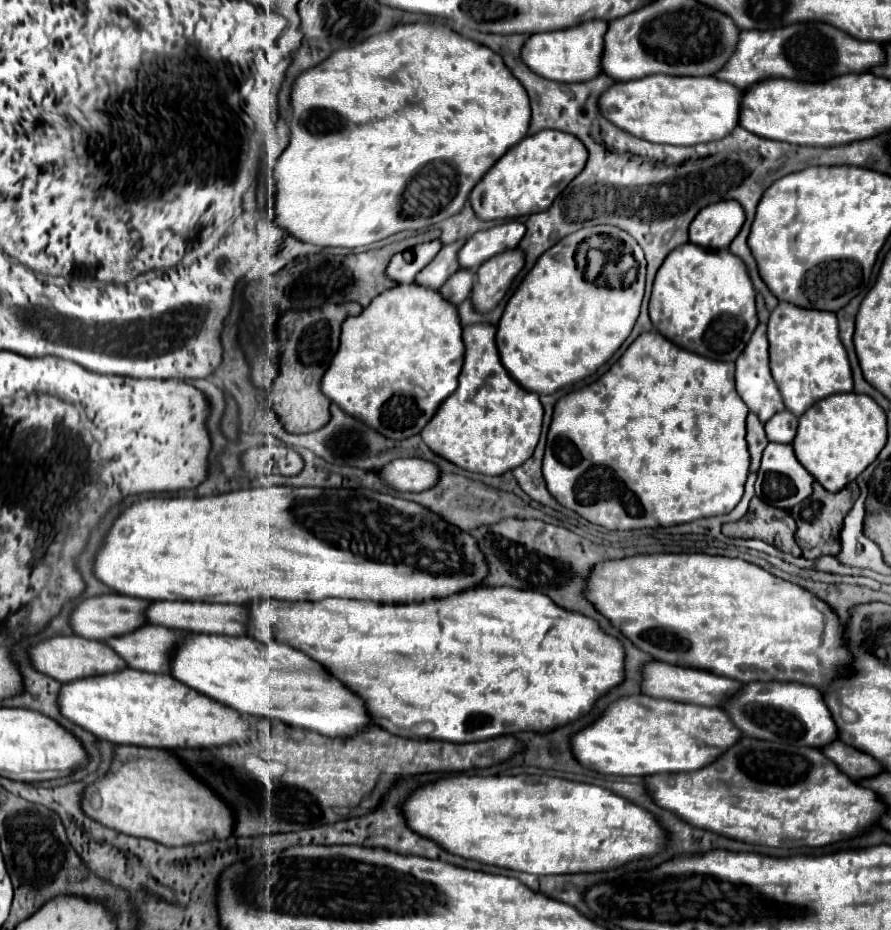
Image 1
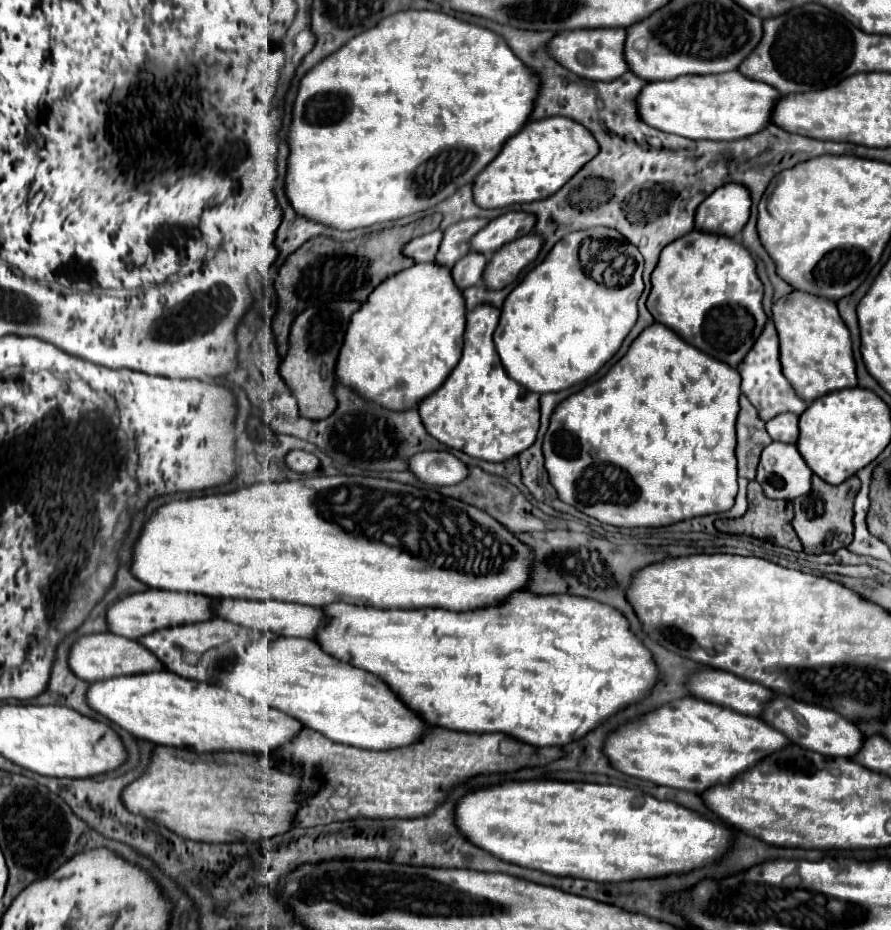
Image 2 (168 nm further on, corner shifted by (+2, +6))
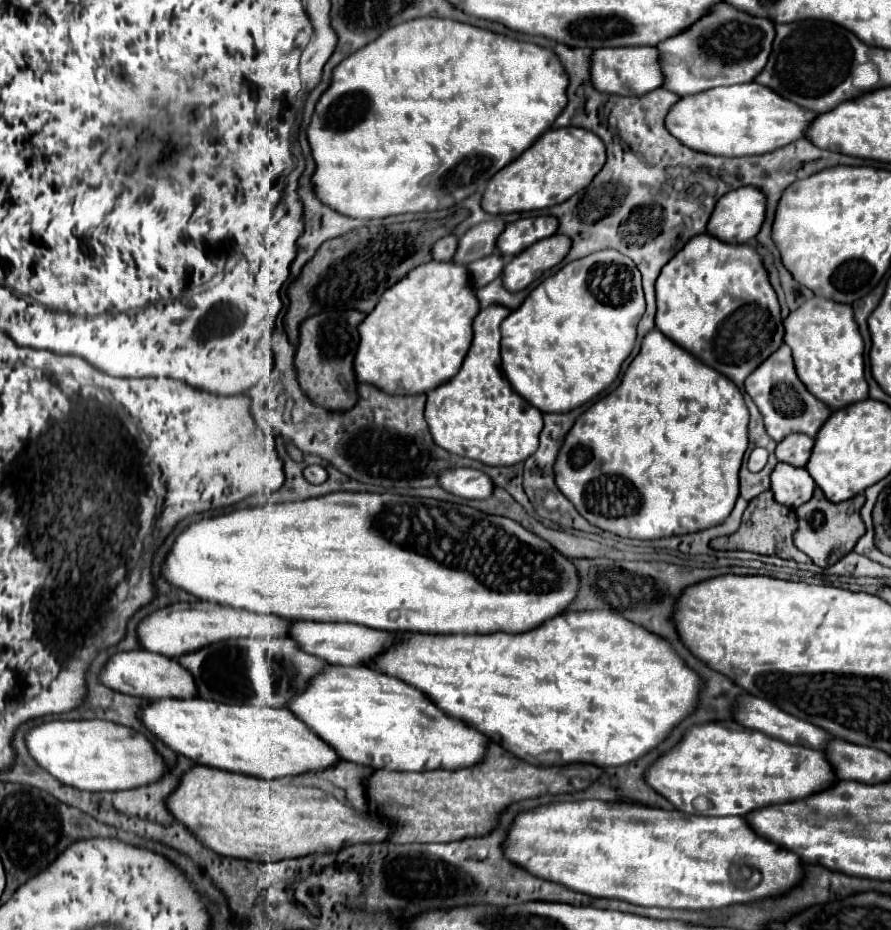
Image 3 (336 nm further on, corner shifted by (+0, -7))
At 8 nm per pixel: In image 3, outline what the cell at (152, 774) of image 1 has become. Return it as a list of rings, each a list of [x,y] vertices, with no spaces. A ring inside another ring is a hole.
[[[337,761],[317,773],[303,773],[303,775],[269,781],[269,779],[259,779],[243,773],[231,773],[223,769],[195,765],[181,777],[177,789],[169,793],[169,797],[165,799],[165,807],[209,851],[223,857],[275,863],[287,857],[303,857],[309,853],[337,851],[343,845],[385,841],[391,829],[383,819],[377,819],[371,813],[371,809],[367,807],[365,791],[361,787],[361,779],[365,779],[369,771],[373,769],[361,767],[351,761]]]

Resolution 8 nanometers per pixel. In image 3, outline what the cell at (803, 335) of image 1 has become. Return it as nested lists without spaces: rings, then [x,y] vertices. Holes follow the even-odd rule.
[[[809,299],[799,309],[789,313],[789,317],[783,321],[783,327],[785,327],[783,341],[793,351],[793,363],[795,363],[797,377],[809,389],[809,393],[813,393],[819,401],[823,401],[833,411],[867,399],[867,381],[863,375],[863,369],[865,369],[863,339],[859,335],[859,329],[857,329],[857,323],[853,319],[853,311],[849,305],[833,303],[831,299]]]

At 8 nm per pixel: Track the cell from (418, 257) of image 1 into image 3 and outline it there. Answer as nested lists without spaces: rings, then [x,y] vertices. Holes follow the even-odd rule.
[[[447,235],[433,245],[433,261],[451,261],[457,247],[457,237]]]

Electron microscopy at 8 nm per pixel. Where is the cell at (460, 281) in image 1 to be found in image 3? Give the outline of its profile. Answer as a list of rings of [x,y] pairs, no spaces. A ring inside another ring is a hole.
[[[495,251],[495,253],[491,253],[491,255],[485,257],[485,259],[477,259],[477,261],[469,263],[467,269],[469,269],[469,273],[471,273],[473,287],[475,287],[475,289],[481,289],[481,287],[485,287],[487,283],[491,283],[495,277],[501,275],[501,271],[503,271],[503,257]]]

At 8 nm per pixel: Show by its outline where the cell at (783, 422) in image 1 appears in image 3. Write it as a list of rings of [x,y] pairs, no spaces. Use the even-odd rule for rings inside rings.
[[[791,433],[787,435],[781,443],[777,443],[775,455],[779,461],[795,465],[795,467],[805,467],[809,455],[813,449],[813,439],[803,435],[803,433]]]

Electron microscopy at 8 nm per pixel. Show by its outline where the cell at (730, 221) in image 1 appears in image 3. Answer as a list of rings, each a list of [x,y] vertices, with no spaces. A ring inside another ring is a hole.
[[[739,187],[723,195],[707,223],[707,233],[725,243],[751,241],[765,217],[765,197],[757,187]]]

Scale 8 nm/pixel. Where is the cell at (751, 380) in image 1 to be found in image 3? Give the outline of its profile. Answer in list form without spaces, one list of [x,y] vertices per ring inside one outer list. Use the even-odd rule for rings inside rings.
[[[785,343],[773,355],[769,355],[769,359],[765,359],[765,363],[761,363],[761,367],[757,367],[757,371],[749,375],[749,379],[745,379],[745,391],[757,405],[767,435],[777,443],[789,433],[805,433],[809,437],[815,437],[819,427],[831,415],[831,409],[815,399],[799,381],[791,359],[791,349]]]

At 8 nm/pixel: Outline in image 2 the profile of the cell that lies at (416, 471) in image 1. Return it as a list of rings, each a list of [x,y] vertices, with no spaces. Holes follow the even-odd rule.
[[[419,452],[411,458],[411,472],[433,486],[459,484],[467,478],[467,466],[451,452]]]

